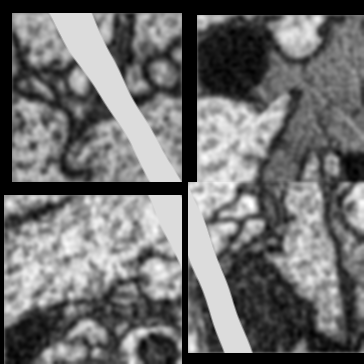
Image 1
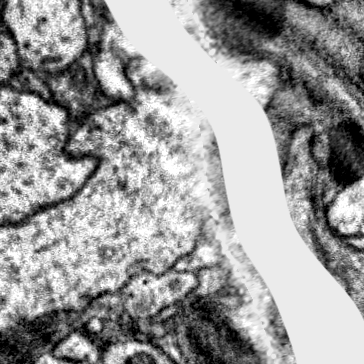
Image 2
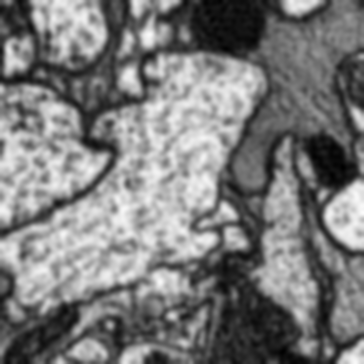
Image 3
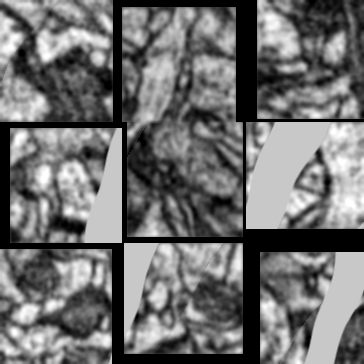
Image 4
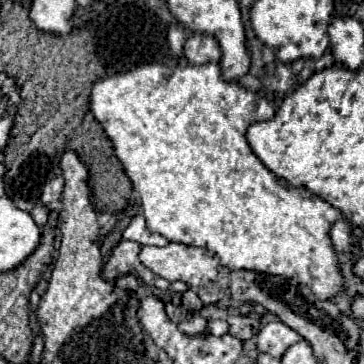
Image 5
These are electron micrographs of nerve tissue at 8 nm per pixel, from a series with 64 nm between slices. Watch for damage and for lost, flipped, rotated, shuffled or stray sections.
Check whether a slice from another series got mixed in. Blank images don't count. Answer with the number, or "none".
4

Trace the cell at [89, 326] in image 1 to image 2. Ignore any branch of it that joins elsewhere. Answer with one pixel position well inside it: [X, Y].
[76, 348]

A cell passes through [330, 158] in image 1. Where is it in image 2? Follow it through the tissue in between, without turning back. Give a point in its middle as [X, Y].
[321, 148]

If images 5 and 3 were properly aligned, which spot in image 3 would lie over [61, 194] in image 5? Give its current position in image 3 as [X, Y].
[302, 177]

